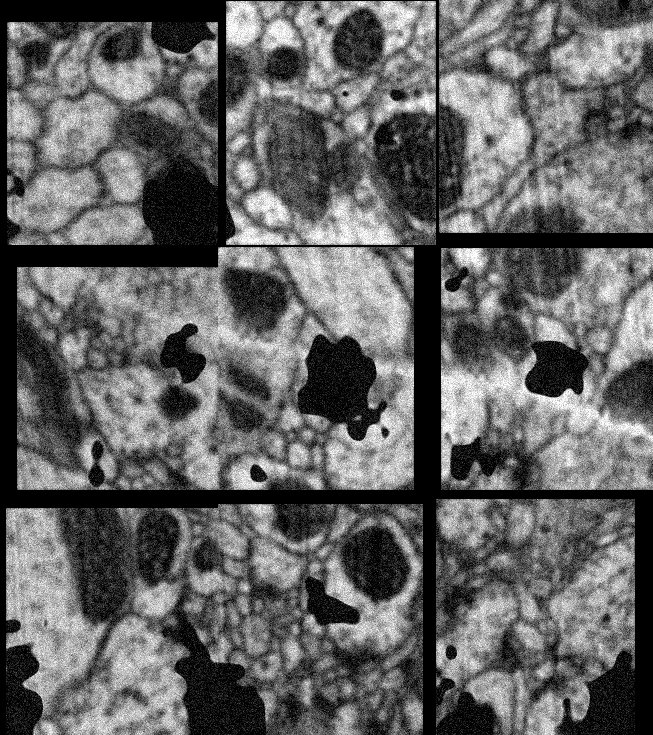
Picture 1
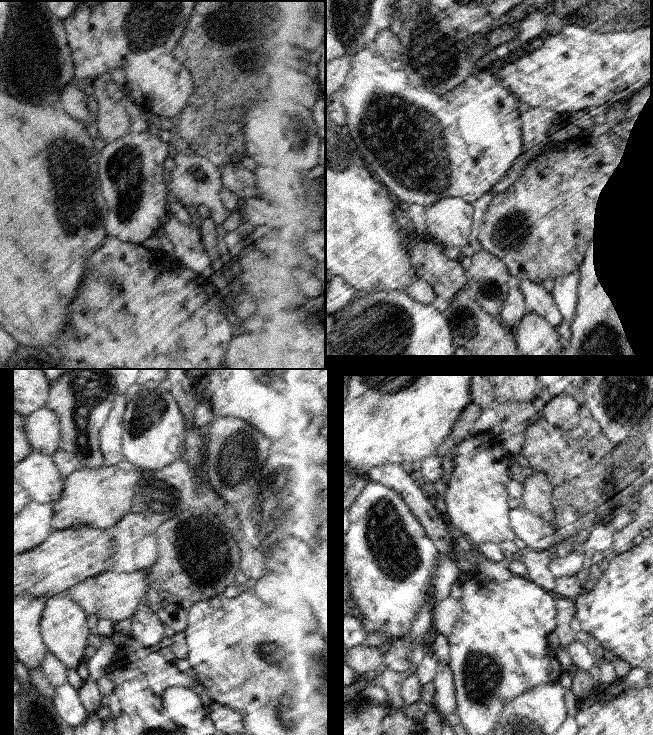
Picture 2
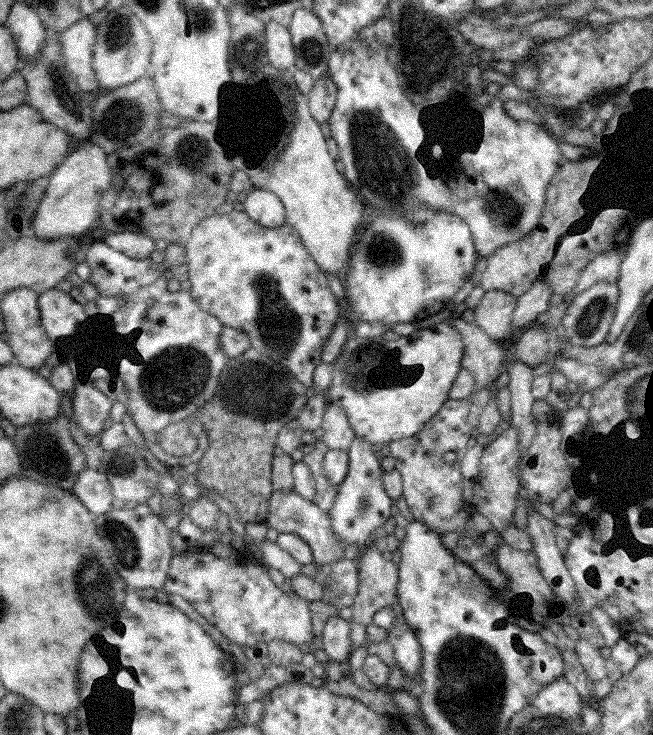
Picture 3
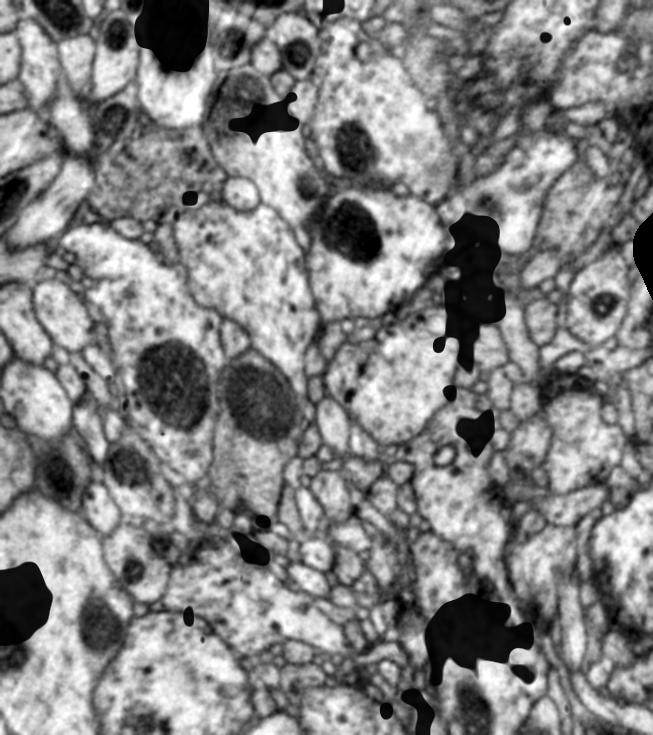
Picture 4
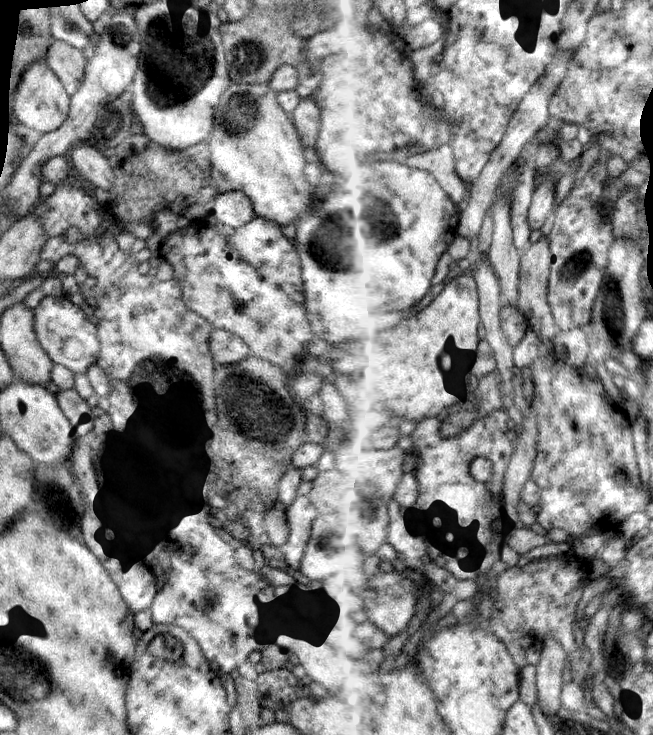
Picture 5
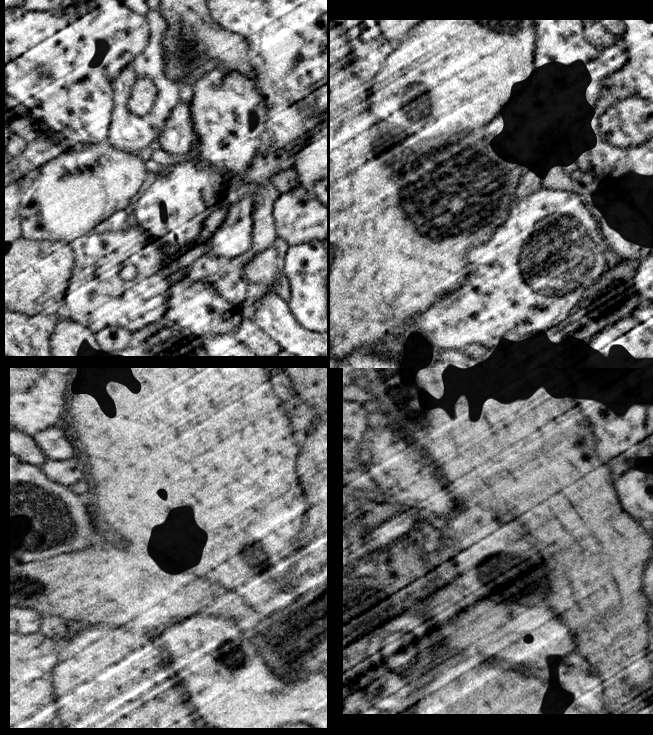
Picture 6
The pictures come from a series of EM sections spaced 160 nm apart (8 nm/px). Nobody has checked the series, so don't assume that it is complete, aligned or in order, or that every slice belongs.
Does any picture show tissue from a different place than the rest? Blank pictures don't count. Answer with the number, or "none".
6

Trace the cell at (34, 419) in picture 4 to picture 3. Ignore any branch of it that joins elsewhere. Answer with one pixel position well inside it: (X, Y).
(26, 398)

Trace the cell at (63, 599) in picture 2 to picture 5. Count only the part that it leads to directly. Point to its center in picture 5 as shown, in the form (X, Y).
(71, 339)

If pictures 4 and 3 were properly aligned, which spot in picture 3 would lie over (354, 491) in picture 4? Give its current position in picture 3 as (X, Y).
(340, 474)

